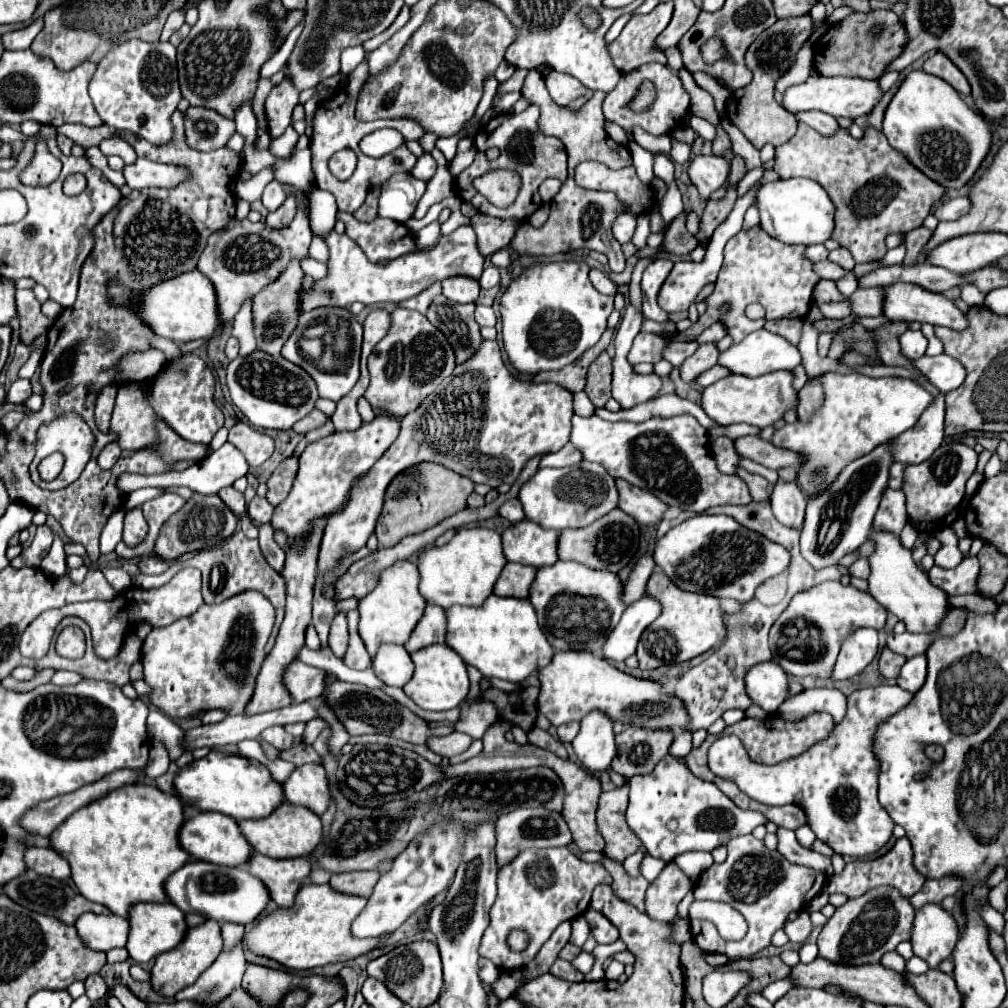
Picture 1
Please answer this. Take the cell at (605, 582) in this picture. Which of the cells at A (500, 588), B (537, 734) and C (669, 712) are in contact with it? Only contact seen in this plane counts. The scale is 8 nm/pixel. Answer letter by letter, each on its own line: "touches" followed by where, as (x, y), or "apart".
A: touches (531, 583)
B: apart
C: touches (579, 650)

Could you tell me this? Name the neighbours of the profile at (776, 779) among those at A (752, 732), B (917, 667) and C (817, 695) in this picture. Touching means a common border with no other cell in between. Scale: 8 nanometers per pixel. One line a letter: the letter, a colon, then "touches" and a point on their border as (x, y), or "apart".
A: touches (780, 761)
B: touches (905, 689)
C: touches (845, 714)

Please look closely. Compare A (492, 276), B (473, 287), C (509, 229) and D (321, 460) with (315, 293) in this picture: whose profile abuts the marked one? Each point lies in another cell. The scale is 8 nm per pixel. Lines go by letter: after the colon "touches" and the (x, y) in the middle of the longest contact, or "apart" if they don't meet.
A: touches (482, 271)
B: touches (460, 274)
C: touches (476, 241)
D: apart

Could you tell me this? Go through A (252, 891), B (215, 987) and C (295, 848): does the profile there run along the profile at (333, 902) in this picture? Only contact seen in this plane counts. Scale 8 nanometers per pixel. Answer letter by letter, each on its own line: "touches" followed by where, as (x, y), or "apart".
A: touches (254, 921)
B: touches (240, 942)
C: apart

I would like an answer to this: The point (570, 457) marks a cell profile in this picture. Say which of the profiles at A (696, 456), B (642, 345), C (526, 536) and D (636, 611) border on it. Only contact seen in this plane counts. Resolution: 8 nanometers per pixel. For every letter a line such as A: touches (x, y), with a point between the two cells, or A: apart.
A: touches (577, 449)
B: apart
C: apart
D: apart

